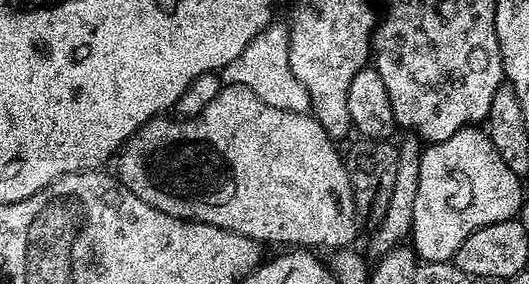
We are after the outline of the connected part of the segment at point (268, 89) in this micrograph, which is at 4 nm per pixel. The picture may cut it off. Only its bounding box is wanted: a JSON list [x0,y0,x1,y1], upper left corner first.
[221,22,310,114]

